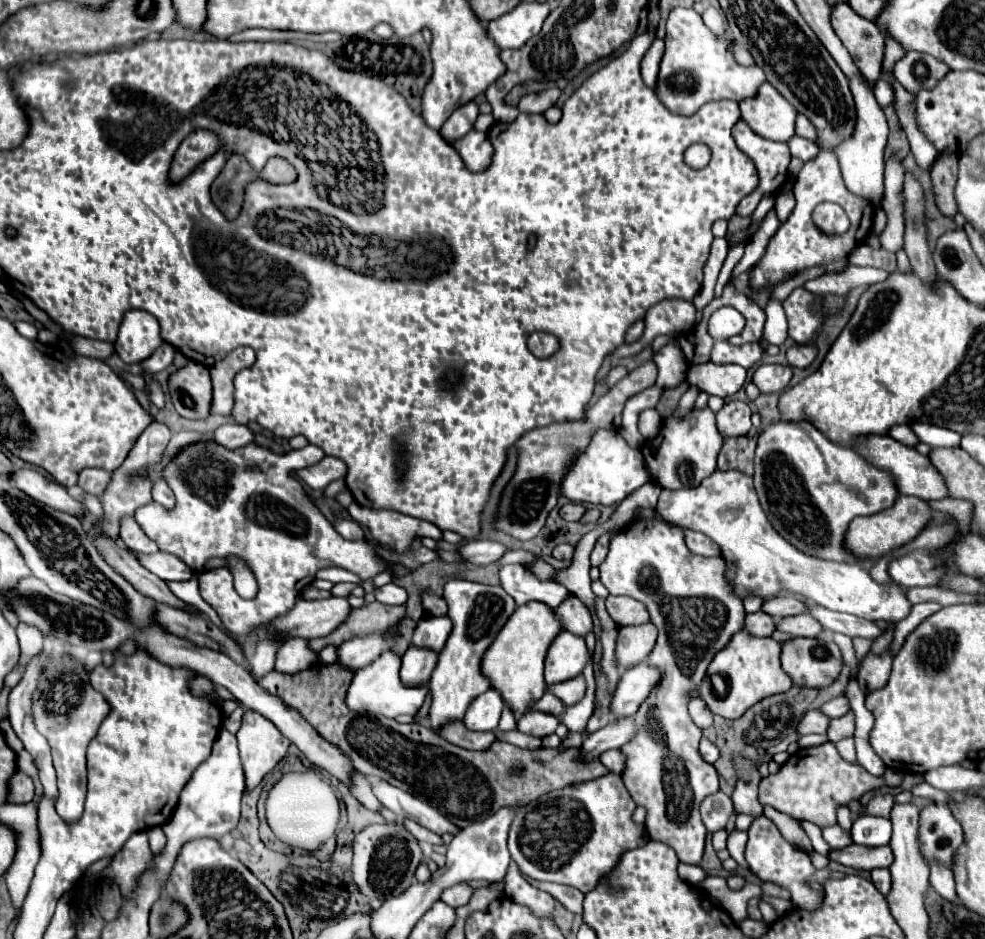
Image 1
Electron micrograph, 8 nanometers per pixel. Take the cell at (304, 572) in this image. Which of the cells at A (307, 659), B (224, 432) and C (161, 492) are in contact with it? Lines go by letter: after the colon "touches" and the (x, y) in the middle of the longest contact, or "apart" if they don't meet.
A: apart
B: touches (228, 447)
C: touches (172, 493)

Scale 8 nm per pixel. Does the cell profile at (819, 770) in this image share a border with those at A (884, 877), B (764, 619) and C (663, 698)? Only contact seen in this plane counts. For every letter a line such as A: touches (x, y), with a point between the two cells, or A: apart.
A: apart
B: apart
C: apart

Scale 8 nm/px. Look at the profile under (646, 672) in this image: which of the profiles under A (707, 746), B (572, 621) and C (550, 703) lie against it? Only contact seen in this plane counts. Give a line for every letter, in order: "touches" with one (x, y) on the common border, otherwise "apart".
A: apart
B: apart
C: apart

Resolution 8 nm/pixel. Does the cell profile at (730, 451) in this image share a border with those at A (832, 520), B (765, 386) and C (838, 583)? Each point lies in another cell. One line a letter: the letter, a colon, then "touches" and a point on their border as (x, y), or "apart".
A: touches (753, 456)
B: apart
C: touches (734, 469)

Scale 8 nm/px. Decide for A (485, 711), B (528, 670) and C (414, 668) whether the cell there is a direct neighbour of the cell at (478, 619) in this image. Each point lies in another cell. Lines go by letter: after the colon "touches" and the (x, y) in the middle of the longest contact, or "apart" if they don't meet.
A: touches (472, 700)
B: touches (493, 643)
C: touches (433, 669)

